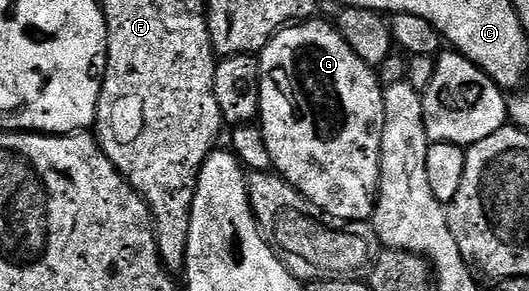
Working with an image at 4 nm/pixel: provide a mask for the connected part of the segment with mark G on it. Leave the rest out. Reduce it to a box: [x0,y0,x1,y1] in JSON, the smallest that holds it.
[258,19,385,222]

